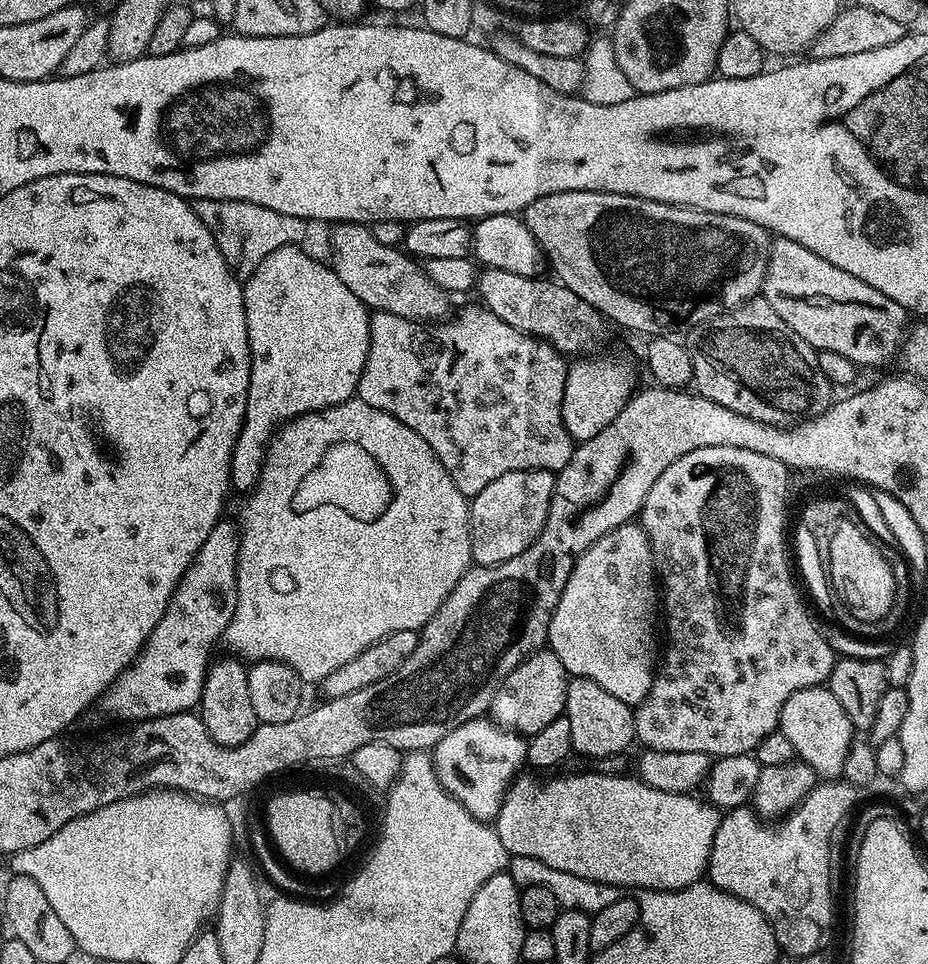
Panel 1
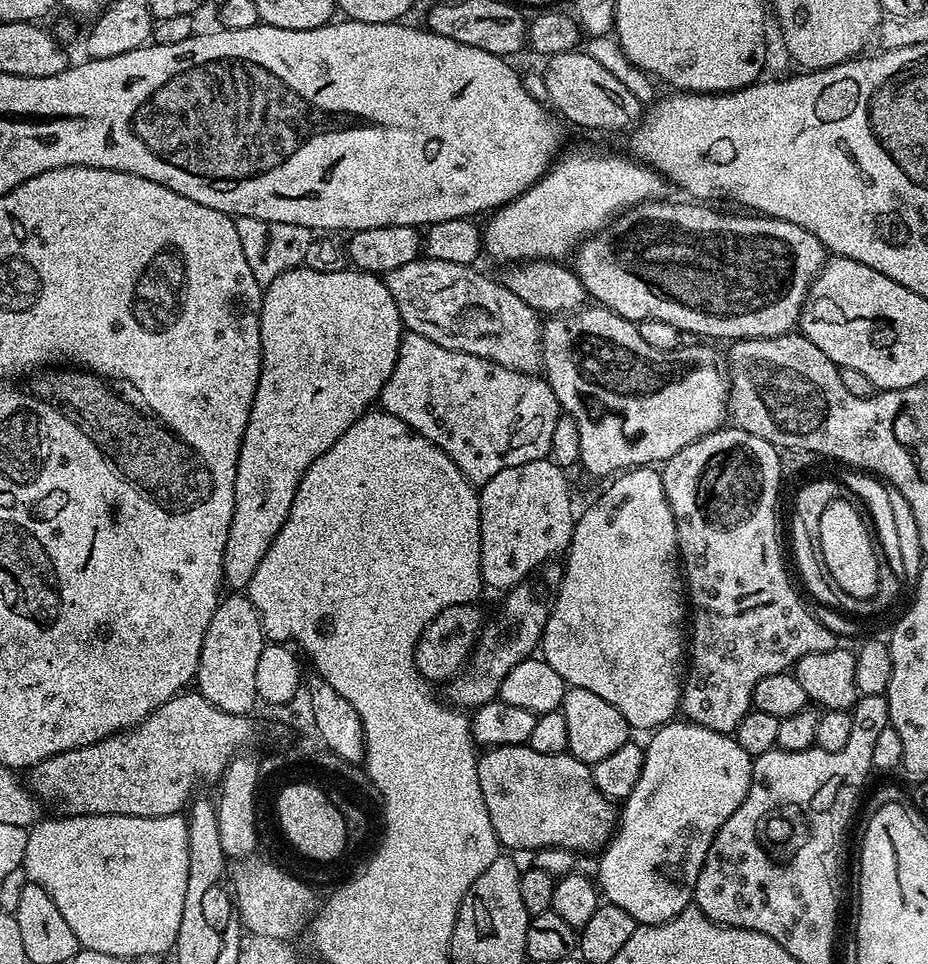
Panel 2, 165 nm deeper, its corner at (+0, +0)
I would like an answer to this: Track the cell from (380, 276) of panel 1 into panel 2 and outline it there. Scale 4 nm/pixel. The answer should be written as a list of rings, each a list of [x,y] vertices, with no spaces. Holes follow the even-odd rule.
[[[417,258],[414,262],[406,262],[406,266],[398,266],[398,270],[390,270],[383,273],[382,279],[390,290],[390,298],[394,298],[394,306],[398,306],[400,323],[407,331],[414,334],[422,334],[422,338],[430,338],[430,342],[438,342],[438,346],[446,346],[446,350],[458,350],[466,354],[474,354],[478,358],[486,358],[500,366],[506,366],[515,372],[527,372],[536,374],[542,368],[542,316],[541,313],[531,308],[516,294],[511,293],[499,279],[491,280],[484,272],[479,272],[479,267],[458,262],[446,262],[445,260],[430,260]]]

